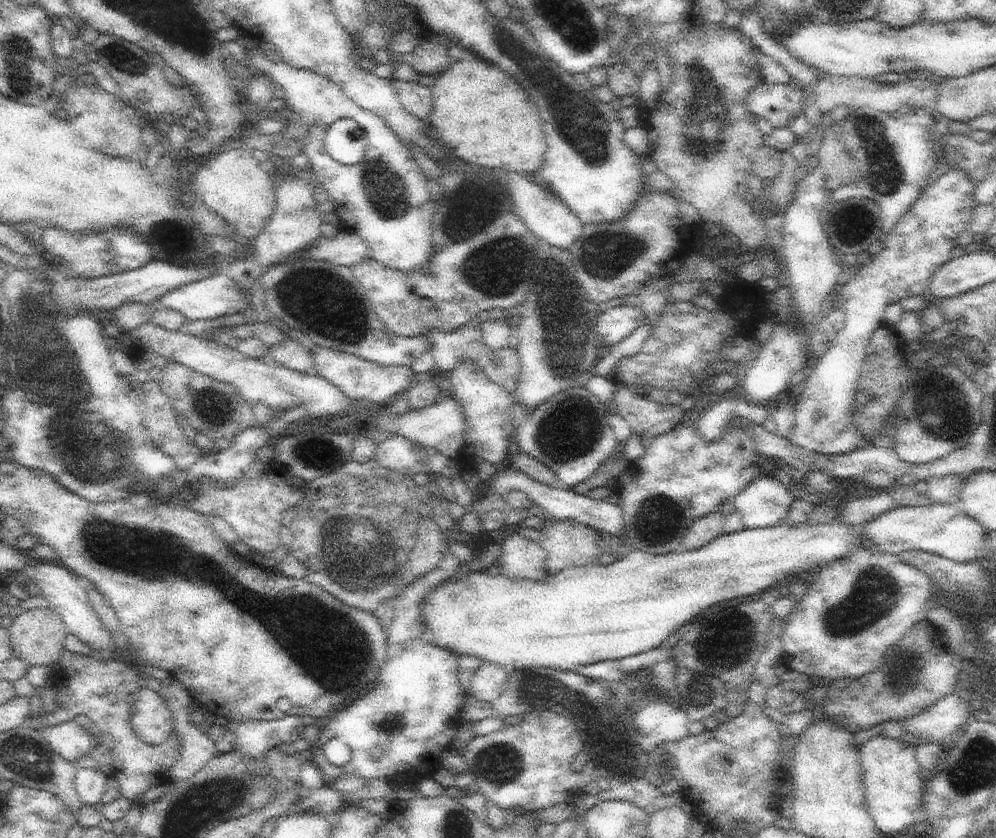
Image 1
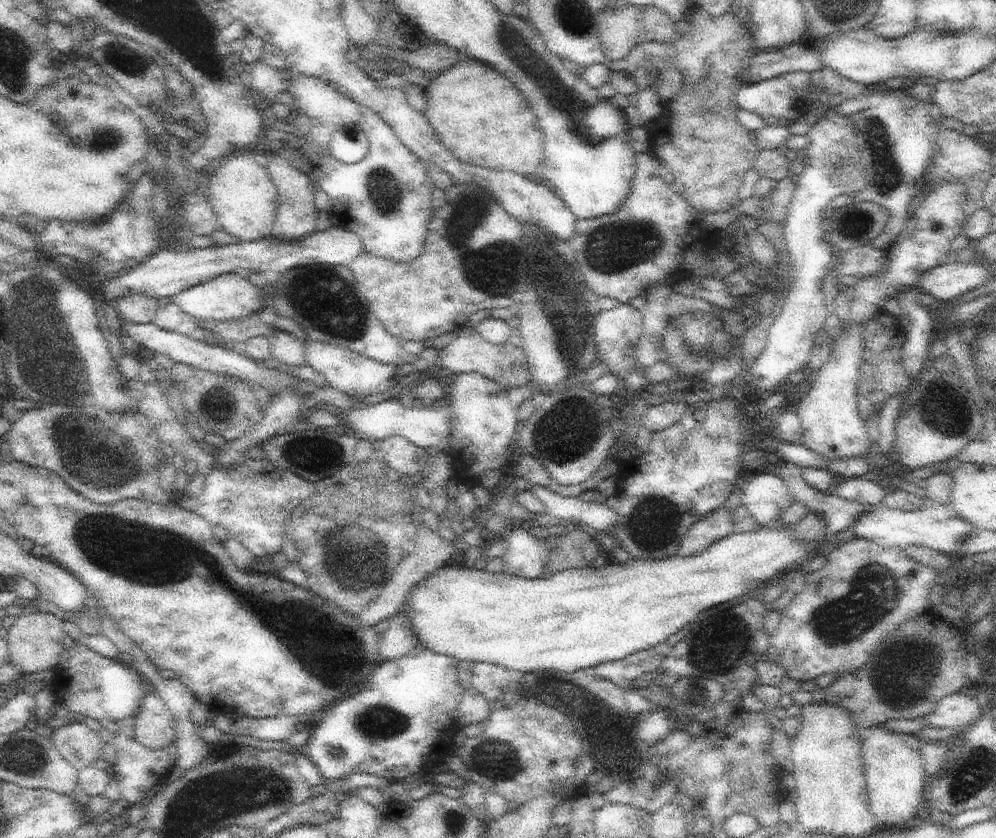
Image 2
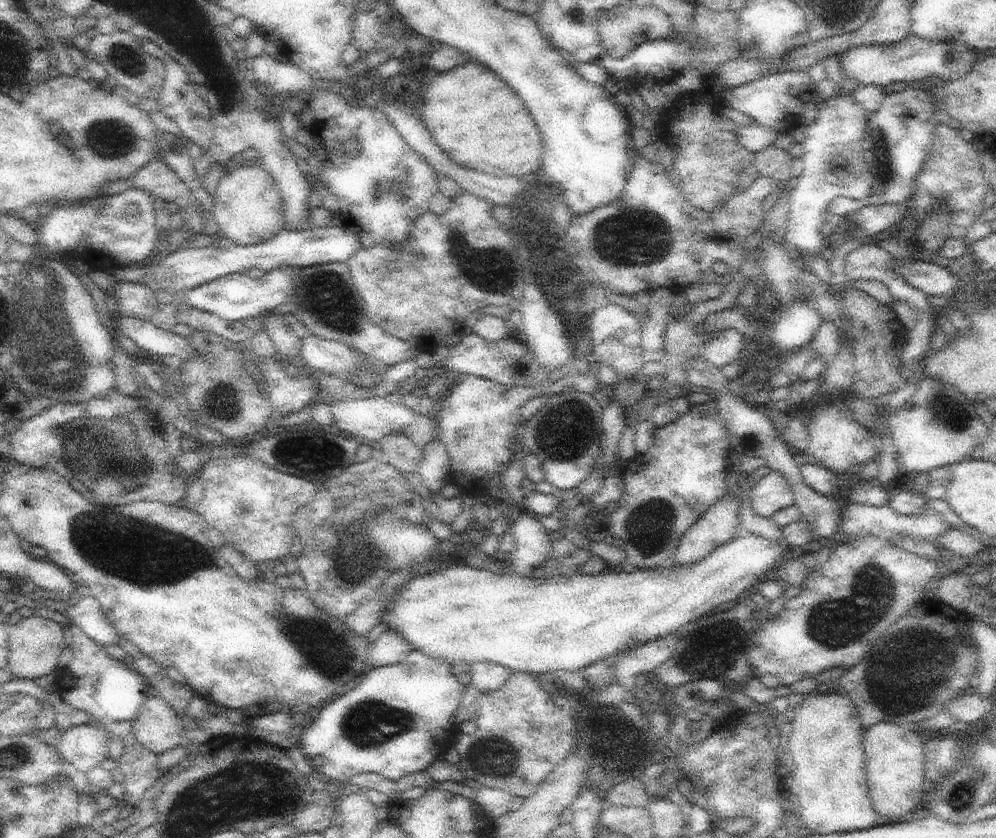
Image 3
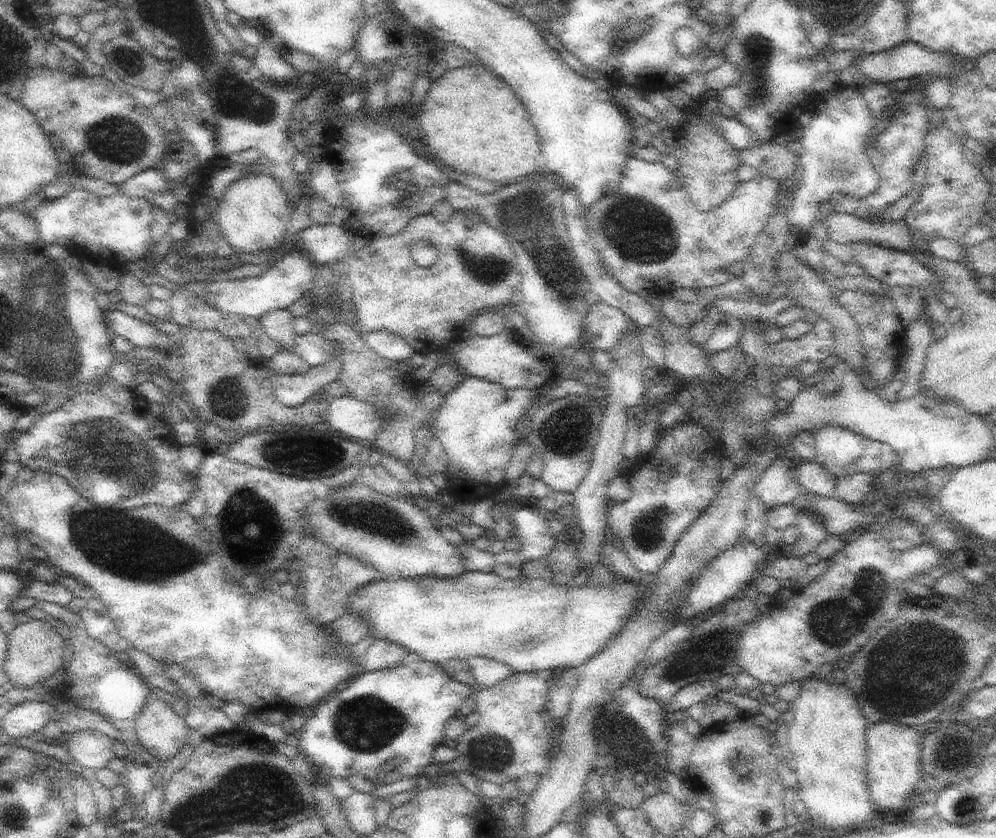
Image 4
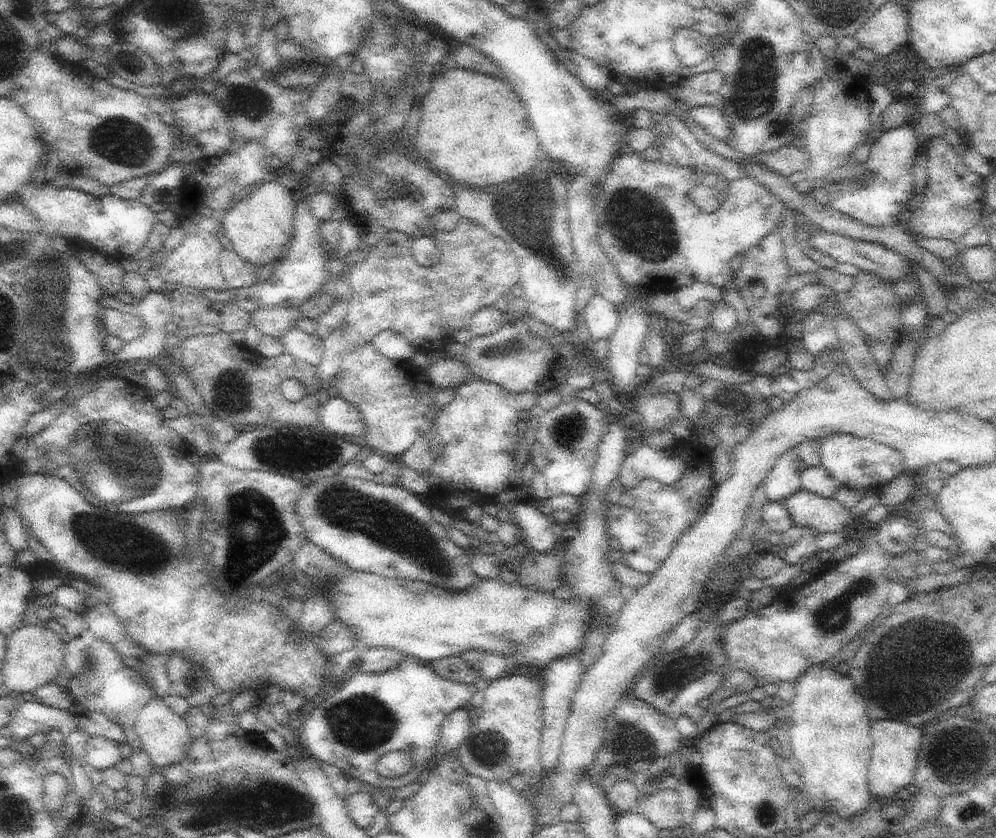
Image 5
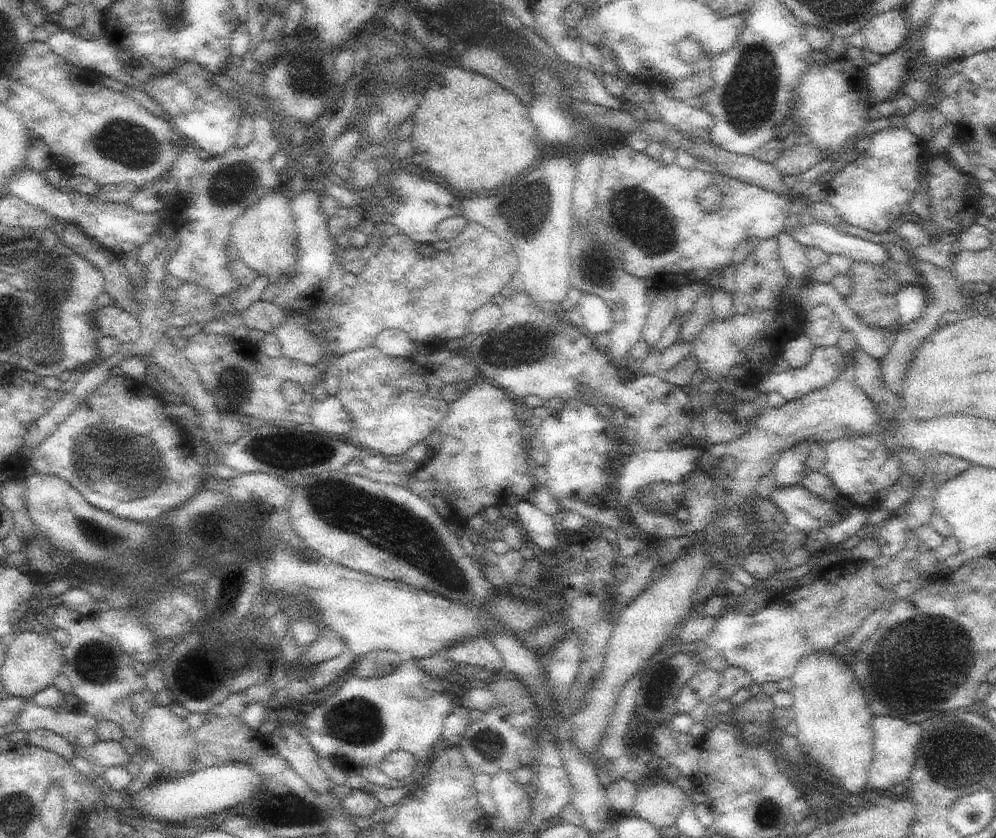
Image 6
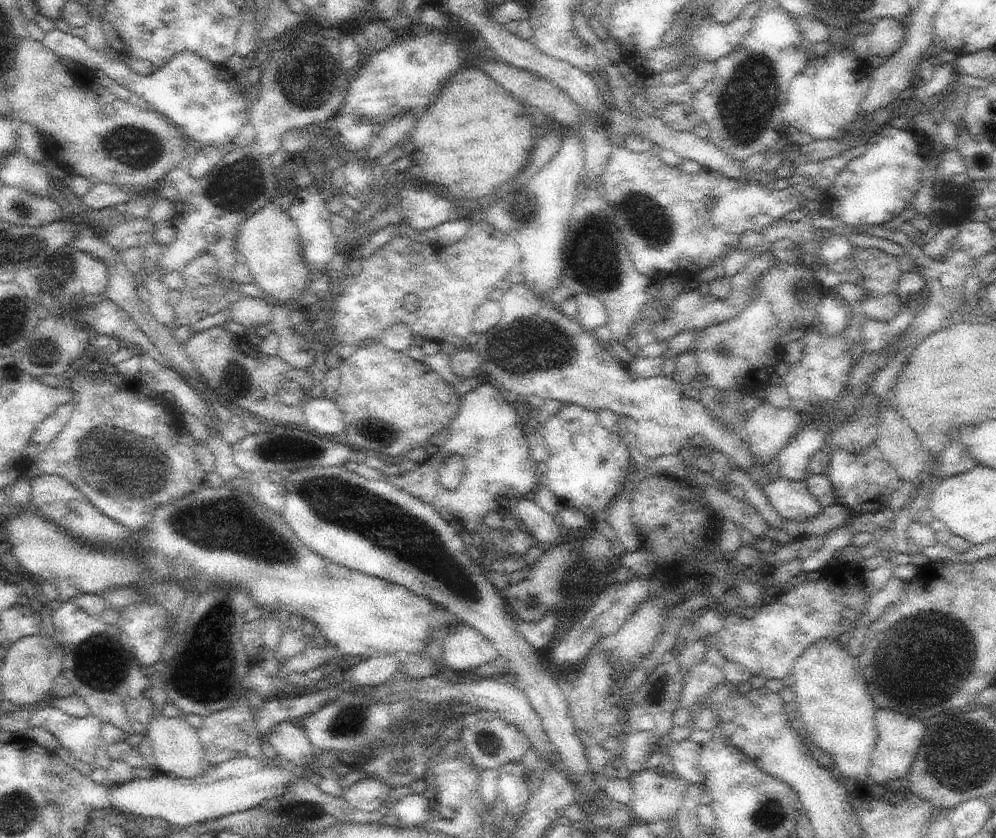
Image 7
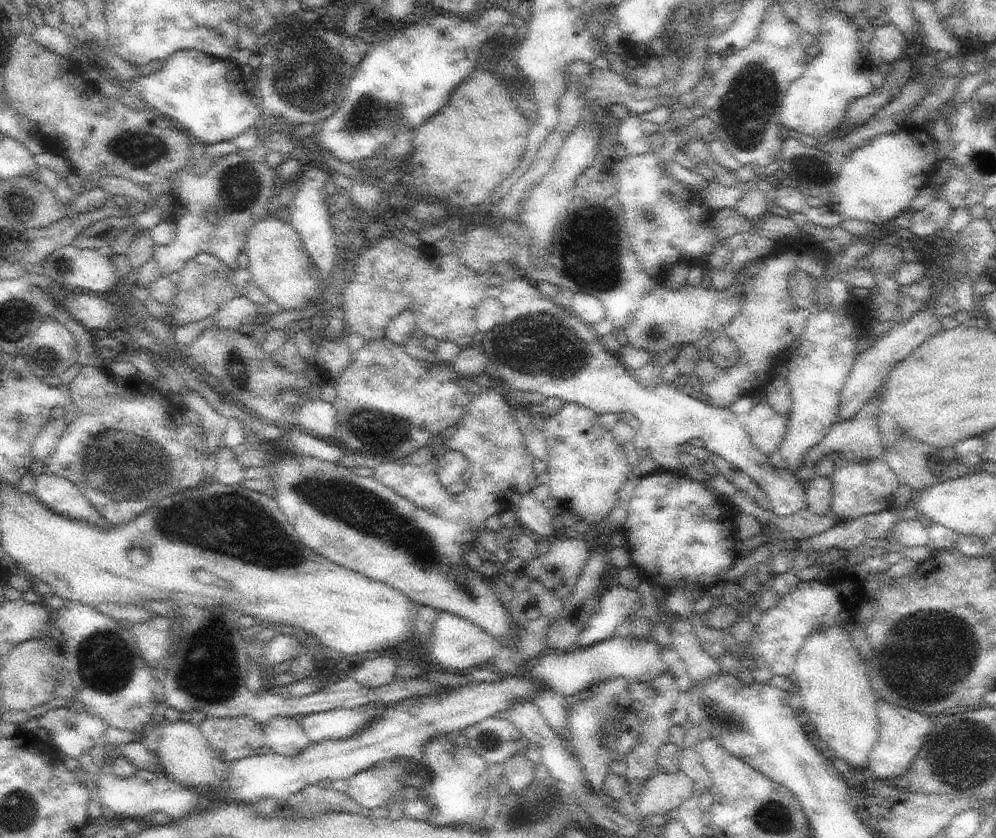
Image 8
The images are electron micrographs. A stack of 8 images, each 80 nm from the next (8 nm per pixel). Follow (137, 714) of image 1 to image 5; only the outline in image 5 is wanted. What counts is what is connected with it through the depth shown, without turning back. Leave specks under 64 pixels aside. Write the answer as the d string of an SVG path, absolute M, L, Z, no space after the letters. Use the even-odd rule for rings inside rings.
M156 696L152 698L138 715L136 732L144 748L148 751L153 764L161 770L170 765L183 763L184 759L188 758L188 751L193 745L193 738L185 720L177 713L174 713L162 699Z

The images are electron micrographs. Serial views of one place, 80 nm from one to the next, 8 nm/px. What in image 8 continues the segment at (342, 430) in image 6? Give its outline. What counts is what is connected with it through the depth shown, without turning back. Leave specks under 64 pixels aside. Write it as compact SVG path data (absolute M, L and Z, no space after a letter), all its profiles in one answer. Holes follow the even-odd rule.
M320 399L306 401L297 412L297 426L325 440L332 440L337 429L337 420L334 405Z

